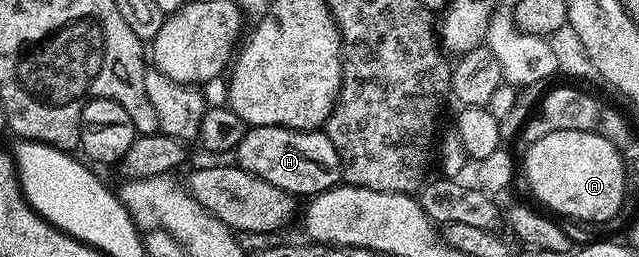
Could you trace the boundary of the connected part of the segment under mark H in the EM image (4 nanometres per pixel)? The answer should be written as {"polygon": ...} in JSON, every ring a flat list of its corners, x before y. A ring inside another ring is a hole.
{"polygon":[[252,126,245,131,242,142,238,142,234,159,242,170,297,198,319,196,337,187,342,180,338,150,324,130,299,132,278,126]]}

